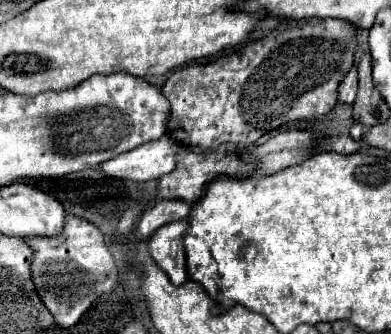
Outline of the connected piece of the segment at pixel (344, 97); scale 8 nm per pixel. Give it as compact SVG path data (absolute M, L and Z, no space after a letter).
M352 68L346 74L344 82L340 84L340 100L342 102L346 102L346 104L354 102L354 98L356 98L356 84L358 84L358 80L356 80L356 68Z

